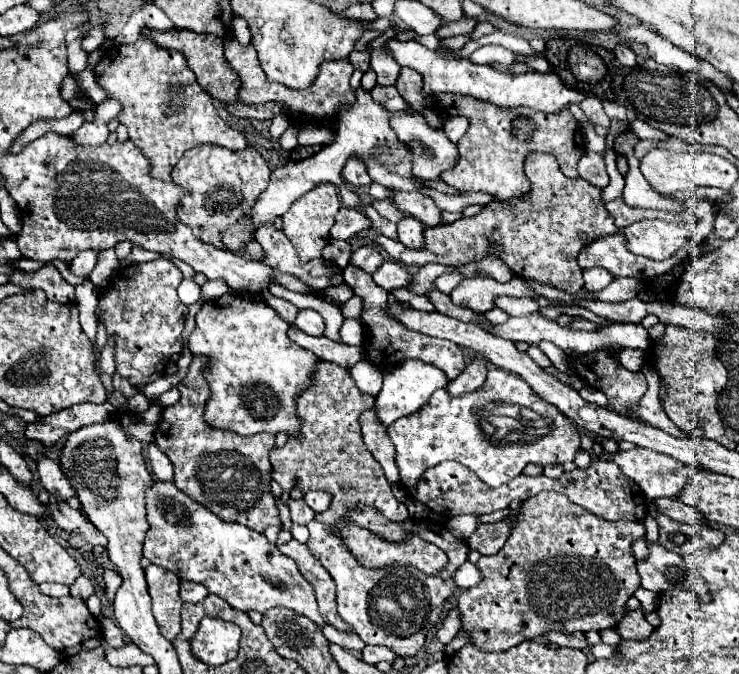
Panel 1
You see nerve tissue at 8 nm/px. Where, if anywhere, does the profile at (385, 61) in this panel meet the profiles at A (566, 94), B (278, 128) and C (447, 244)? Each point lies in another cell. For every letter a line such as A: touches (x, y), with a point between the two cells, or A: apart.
A: touches (395, 61)
B: apart
C: apart

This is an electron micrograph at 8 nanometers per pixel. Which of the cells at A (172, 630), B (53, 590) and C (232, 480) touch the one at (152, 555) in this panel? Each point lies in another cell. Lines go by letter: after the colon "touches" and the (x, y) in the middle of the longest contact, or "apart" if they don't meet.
A: touches (167, 568)
B: apart
C: touches (213, 511)

